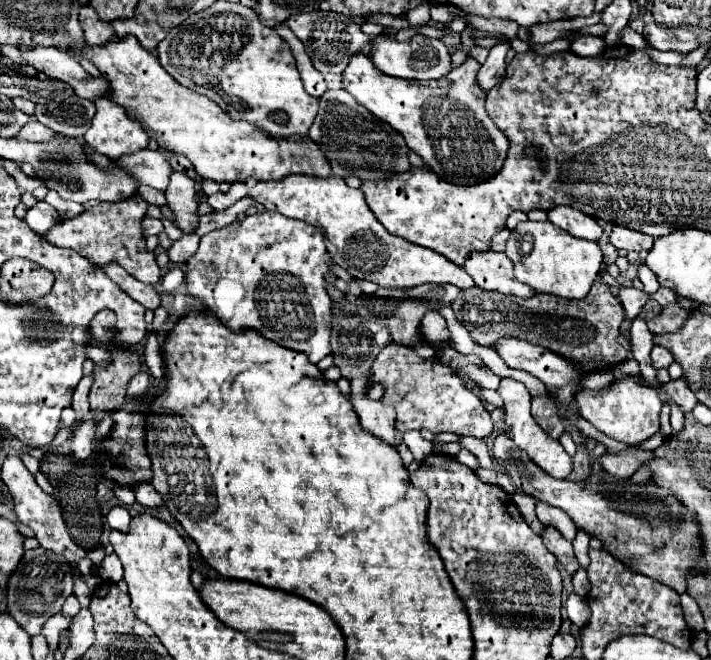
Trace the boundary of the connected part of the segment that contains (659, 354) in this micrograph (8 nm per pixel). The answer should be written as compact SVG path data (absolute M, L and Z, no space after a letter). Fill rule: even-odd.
M655 346L651 350L651 360L653 360L655 368L669 368L673 362L673 354L663 346Z

